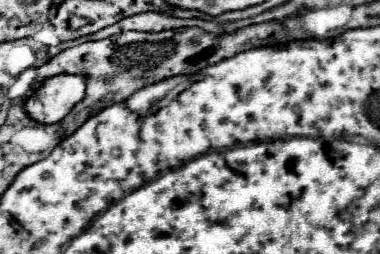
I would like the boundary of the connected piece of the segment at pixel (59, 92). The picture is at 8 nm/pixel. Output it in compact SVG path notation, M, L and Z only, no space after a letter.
M55 75L25 101L23 109L35 123L55 125L85 97L85 89L79 75Z

